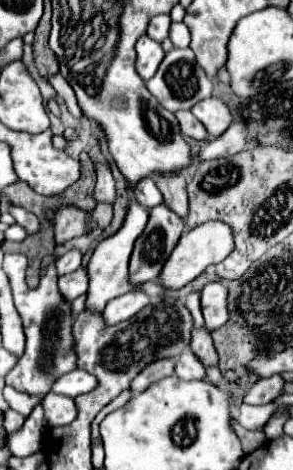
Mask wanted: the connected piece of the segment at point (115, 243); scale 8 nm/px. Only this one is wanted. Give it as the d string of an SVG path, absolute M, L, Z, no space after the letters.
M131 197L131 201L129 201L129 211L127 211L127 217L125 217L123 227L121 227L115 235L103 239L103 241L97 245L93 257L91 257L89 265L87 265L87 273L89 273L87 311L99 313L99 311L103 311L103 307L107 305L109 299L113 299L113 297L118 297L130 291L145 292L150 297L151 304L157 304L164 300L166 289L161 283L148 281L139 284L129 281L129 257L131 257L131 251L133 251L133 245L135 245L137 237L139 237L139 235L143 233L143 229L145 229L147 217L149 217L149 211L147 211L143 205L139 205L139 203L135 201L135 197Z

